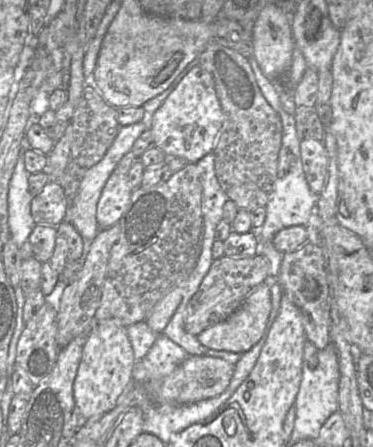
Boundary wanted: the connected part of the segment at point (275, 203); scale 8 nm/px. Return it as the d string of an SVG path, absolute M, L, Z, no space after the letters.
M251 42L247 49L239 52L248 58L263 96L279 114L283 127L282 145L278 155L277 180L274 185L274 191L265 206L265 221L257 231L260 239L260 254L266 256L270 262L269 276L272 279L277 279L284 254L275 249L272 243L273 237L282 229L315 223L318 194L311 191L305 178L300 155L299 144L301 138L297 134L294 115L286 112L280 101L280 91L285 89L283 84L280 81L270 81L267 78L251 54Z

